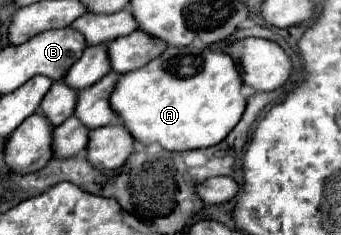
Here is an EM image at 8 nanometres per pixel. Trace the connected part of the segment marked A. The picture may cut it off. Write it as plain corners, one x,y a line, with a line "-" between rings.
168,48
146,66
120,76
110,104
138,142
158,142
164,150
198,150
216,146
230,134
242,118
246,98
242,96
242,76
228,54
210,48

